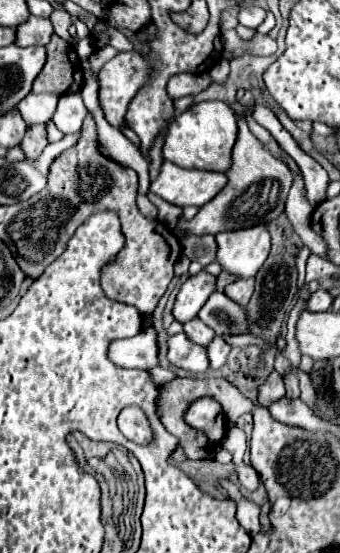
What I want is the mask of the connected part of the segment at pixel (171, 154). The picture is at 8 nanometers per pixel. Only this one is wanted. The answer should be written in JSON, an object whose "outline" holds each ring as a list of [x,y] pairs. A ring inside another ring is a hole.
{"outline":[[[221,100],[199,102],[171,120],[165,134],[163,158],[181,168],[225,172],[231,166],[231,148],[235,140],[237,140],[235,112]]]}

